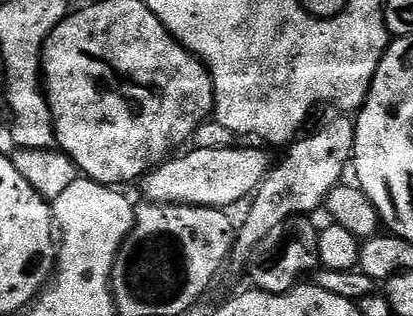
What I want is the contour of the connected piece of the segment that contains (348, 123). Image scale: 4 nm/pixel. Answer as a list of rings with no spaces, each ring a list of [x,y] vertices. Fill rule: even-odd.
[[[339,115],[328,125],[320,127],[308,137],[300,136],[286,150],[287,153],[267,174],[250,198],[252,206],[245,227],[235,233],[234,256],[246,259],[265,239],[265,235],[276,234],[291,217],[314,214],[314,209],[324,208],[329,191],[344,180],[343,172],[348,172],[349,162],[355,152],[355,121],[350,116]]]

